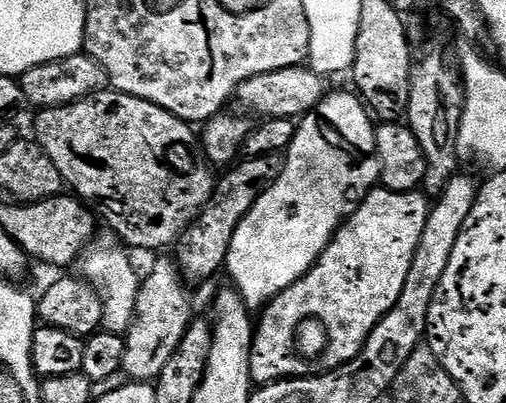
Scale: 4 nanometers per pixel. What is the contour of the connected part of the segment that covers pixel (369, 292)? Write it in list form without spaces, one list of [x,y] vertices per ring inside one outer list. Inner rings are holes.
[[[385,187],[371,189],[349,221],[339,227],[328,247],[319,255],[317,263],[261,310],[259,317],[262,318],[256,321],[250,356],[250,380],[255,386],[307,376],[308,369],[298,354],[298,328],[313,317],[326,328],[326,354],[322,361],[327,370],[337,369],[360,355],[370,332],[385,319],[388,311],[392,311],[396,299],[400,299],[400,291],[404,291],[404,279],[408,279],[412,255],[416,255],[416,247],[420,247],[420,235],[424,235],[424,223],[430,214],[430,206],[427,194],[422,191],[397,193]]]

